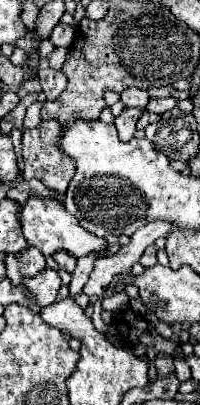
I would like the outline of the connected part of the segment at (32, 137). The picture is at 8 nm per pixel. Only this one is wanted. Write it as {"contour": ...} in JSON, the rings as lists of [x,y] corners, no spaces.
{"contour":[[[43,120],[39,126],[23,130],[23,178],[39,178],[47,188],[65,194],[75,174],[75,164],[69,156],[59,152],[59,130],[61,124],[55,120]]]}

